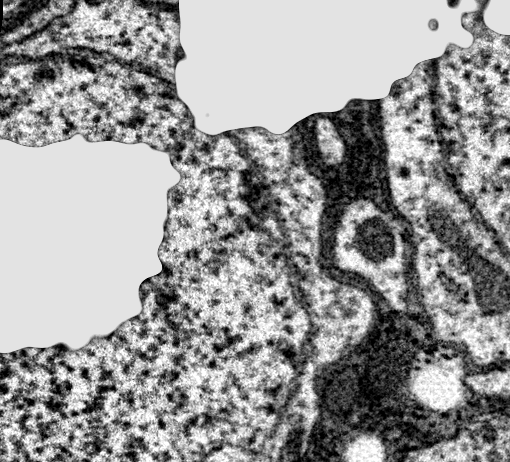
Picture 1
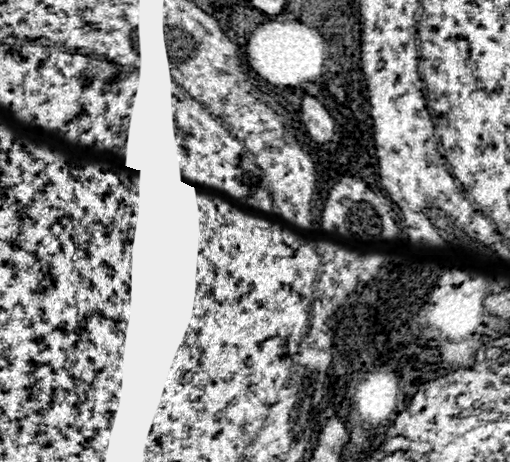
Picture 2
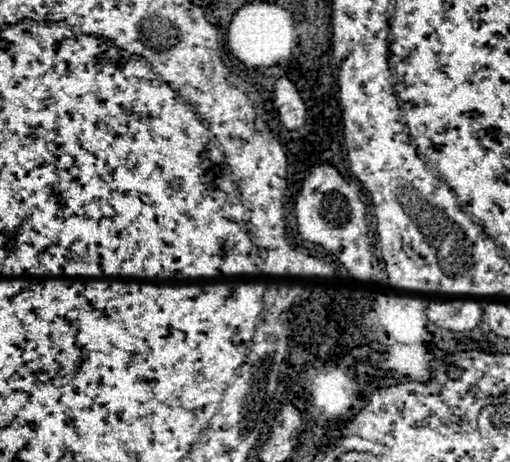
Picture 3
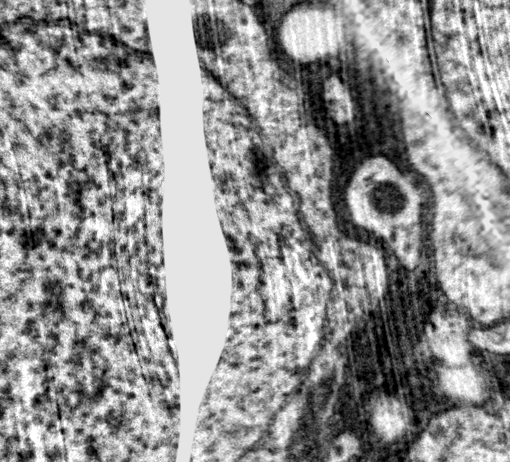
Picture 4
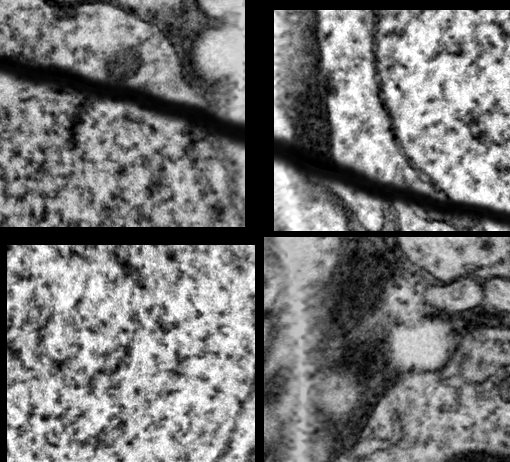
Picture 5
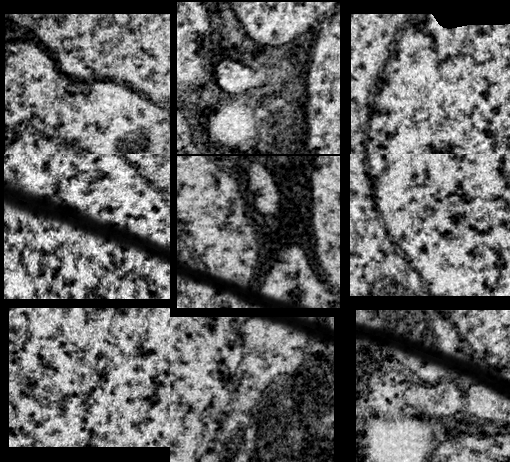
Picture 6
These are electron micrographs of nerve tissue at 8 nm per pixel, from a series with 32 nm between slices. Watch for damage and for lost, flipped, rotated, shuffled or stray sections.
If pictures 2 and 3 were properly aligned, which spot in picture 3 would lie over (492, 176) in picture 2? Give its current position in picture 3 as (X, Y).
(456, 149)

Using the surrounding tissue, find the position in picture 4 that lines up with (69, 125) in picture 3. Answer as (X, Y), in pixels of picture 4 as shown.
(80, 124)

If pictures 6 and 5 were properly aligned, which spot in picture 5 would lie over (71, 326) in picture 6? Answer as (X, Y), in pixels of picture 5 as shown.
(92, 298)

